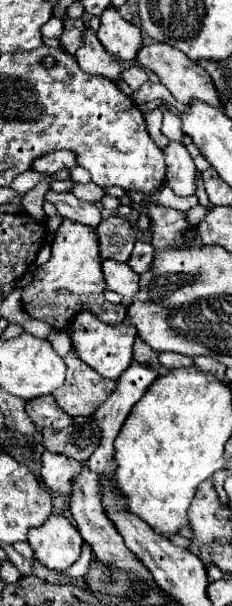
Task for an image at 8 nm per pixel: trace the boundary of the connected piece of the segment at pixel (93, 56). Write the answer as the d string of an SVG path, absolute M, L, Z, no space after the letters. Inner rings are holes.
M85 27L83 45L77 49L75 59L85 73L103 75L111 81L117 81L123 71L121 65L103 49L103 45L99 43L99 39L91 27Z

